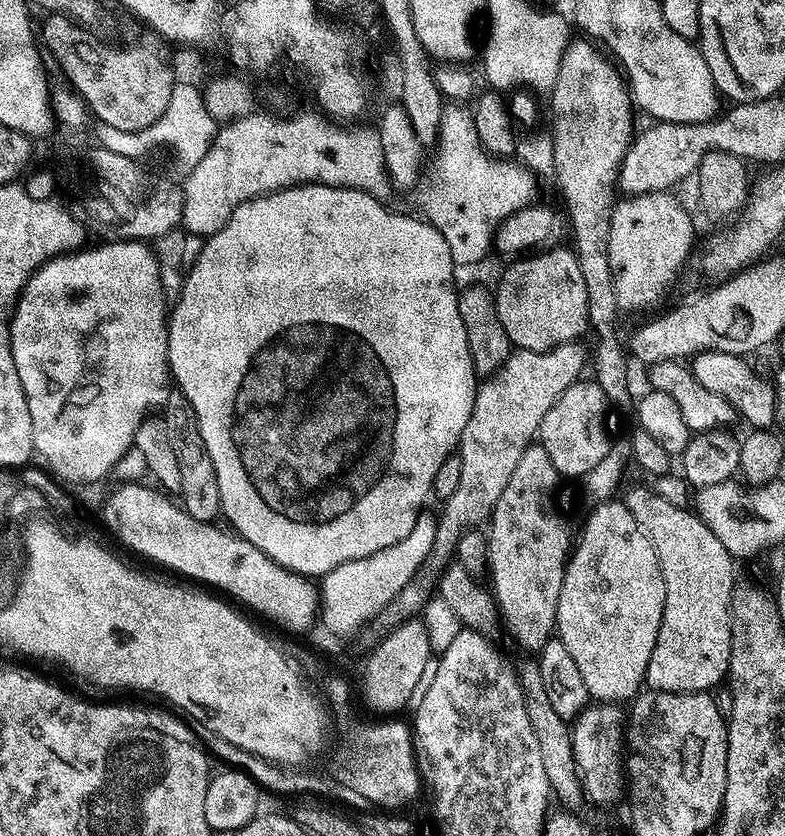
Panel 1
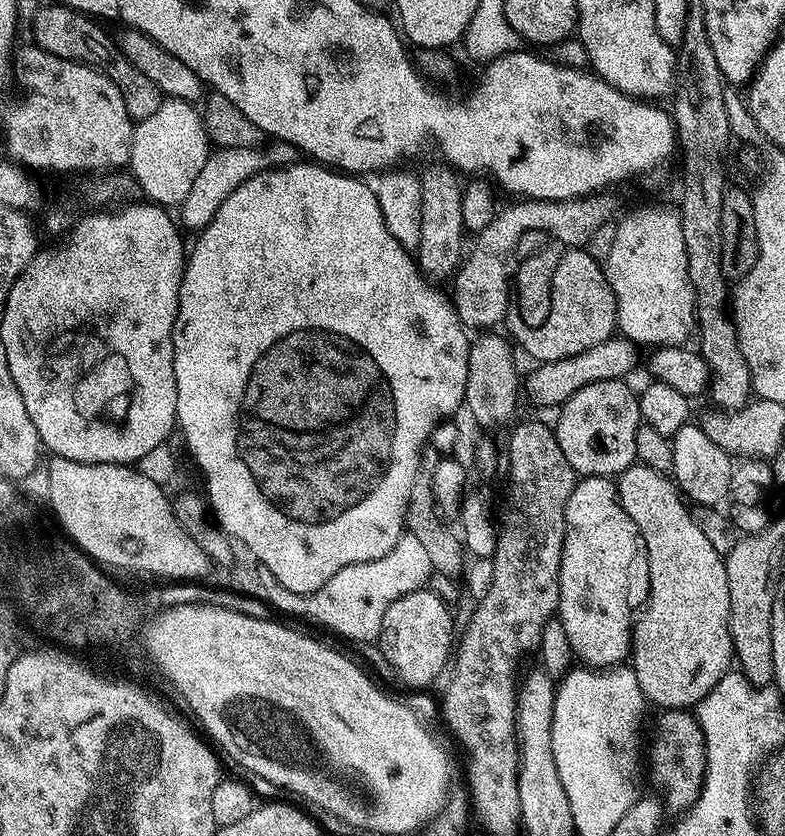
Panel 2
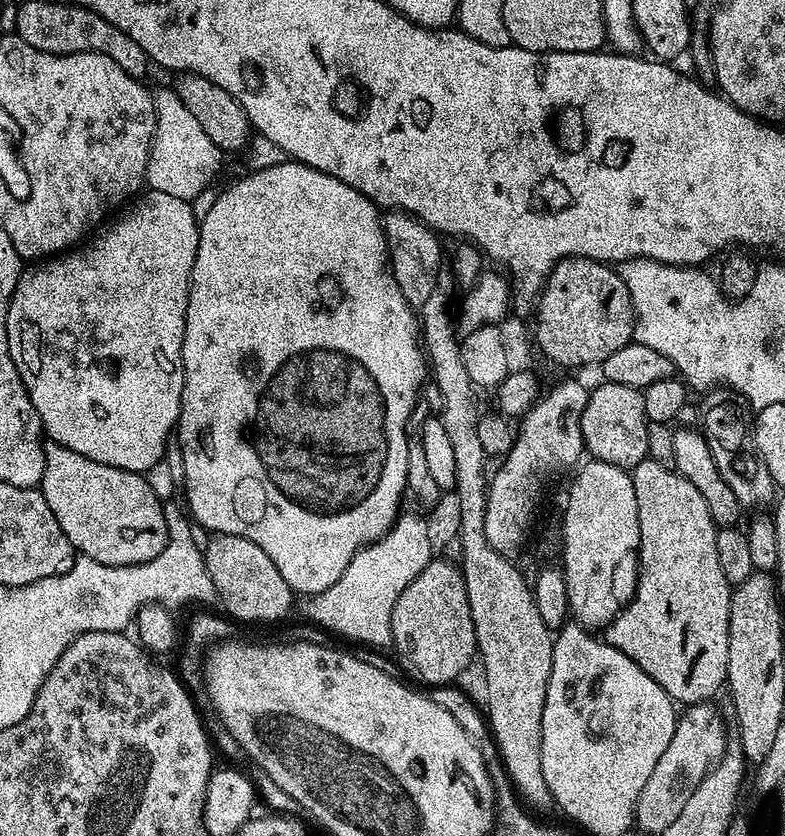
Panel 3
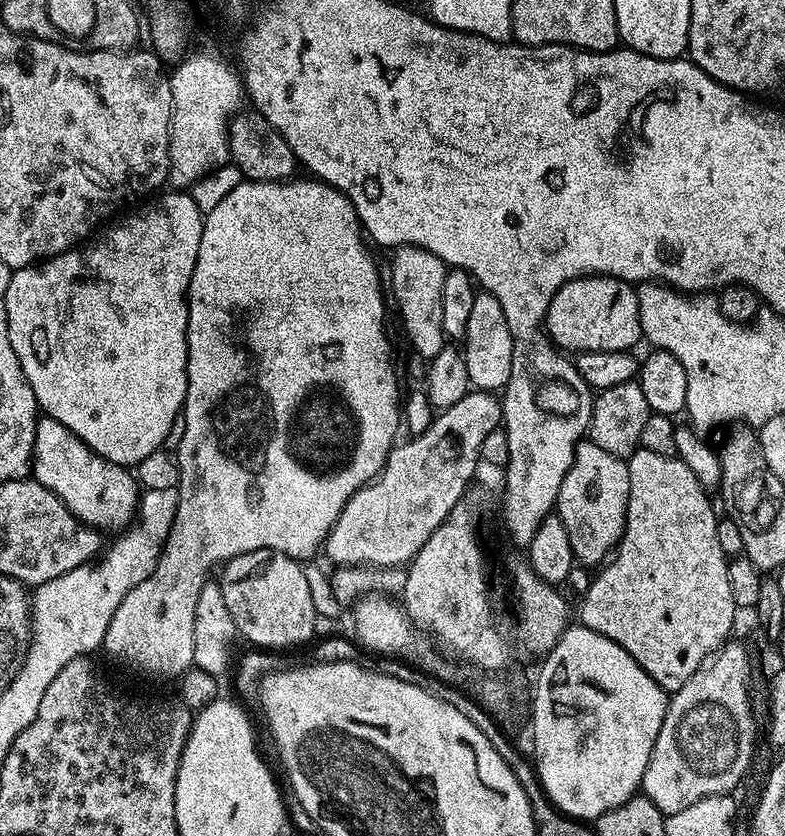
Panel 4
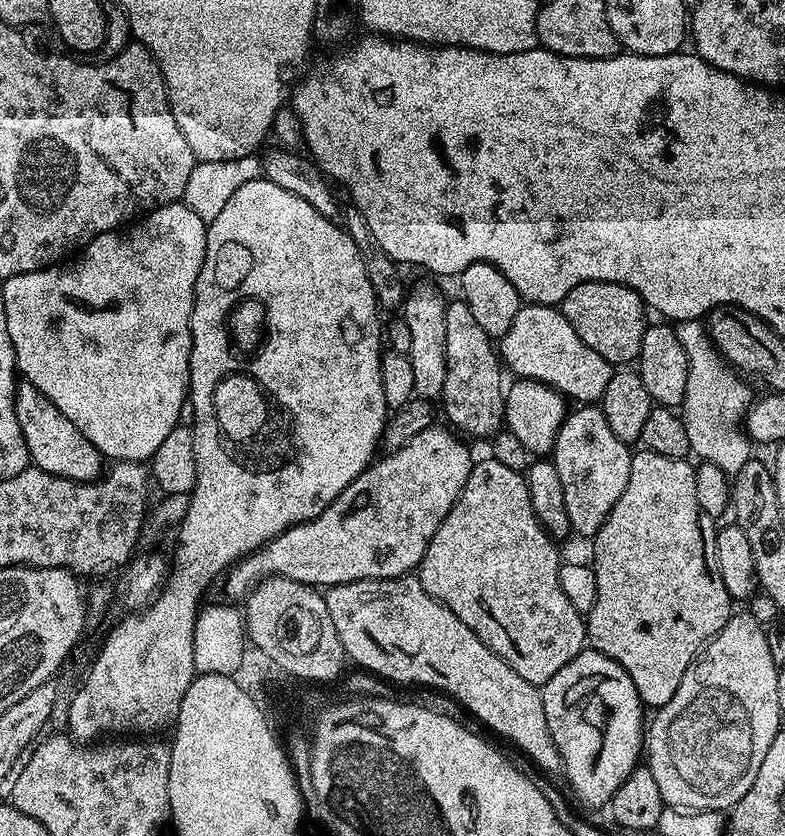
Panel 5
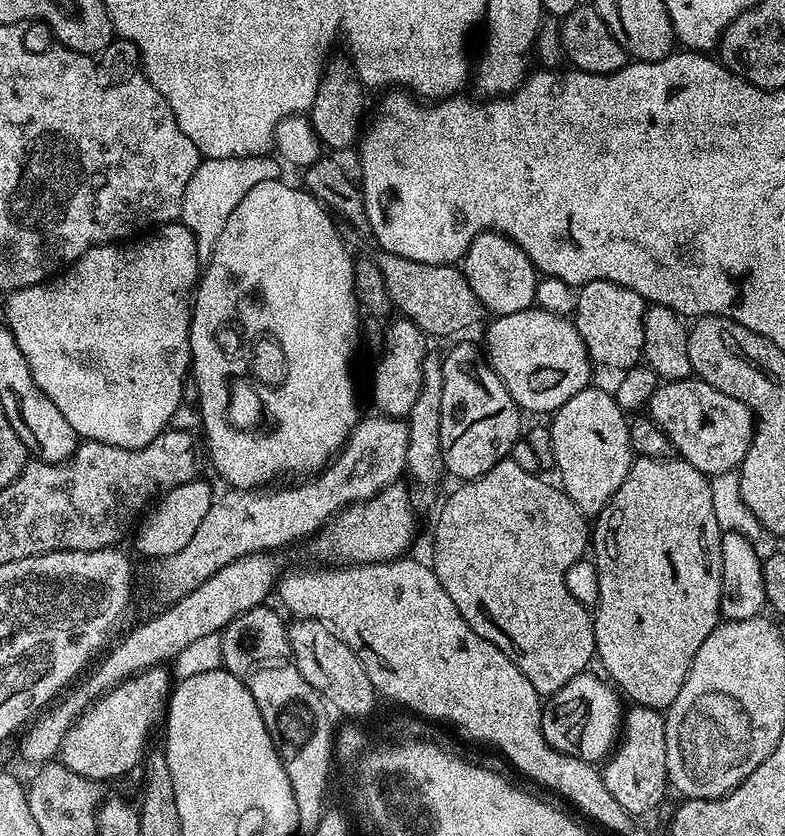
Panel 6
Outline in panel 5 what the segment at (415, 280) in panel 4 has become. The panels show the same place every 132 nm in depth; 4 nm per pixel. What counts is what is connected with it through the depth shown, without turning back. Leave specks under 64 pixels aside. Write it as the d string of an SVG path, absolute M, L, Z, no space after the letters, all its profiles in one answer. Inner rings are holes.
M420 284L407 293L402 305L402 319L410 330L406 355L413 366L414 386L417 397L435 401L444 391L446 382L446 300L436 288Z

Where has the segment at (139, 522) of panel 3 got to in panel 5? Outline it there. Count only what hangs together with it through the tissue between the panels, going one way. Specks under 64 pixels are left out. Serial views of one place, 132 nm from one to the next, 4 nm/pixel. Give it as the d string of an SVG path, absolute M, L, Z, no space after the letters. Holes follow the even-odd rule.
M17 383L16 417L26 438L28 459L35 467L67 480L92 482L101 475L106 460L94 442L90 442L90 438L86 438L86 434L82 434L82 430L78 430L78 426L74 426L74 422L70 422L70 418L66 418L66 414L62 414L62 410L58 410L58 406L54 406L54 402L33 384Z

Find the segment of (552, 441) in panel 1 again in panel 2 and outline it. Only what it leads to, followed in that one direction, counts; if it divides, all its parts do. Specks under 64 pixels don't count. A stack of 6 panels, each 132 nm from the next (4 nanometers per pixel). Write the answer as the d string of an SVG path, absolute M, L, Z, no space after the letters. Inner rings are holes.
M603 380L590 382L590 386L582 386L566 403L560 405L558 415L554 420L554 431L558 438L558 446L562 446L562 454L566 454L566 462L581 477L606 476L619 477L631 464L637 463L634 450L634 434L638 434L640 419L640 402L635 391L627 388L624 380Z

